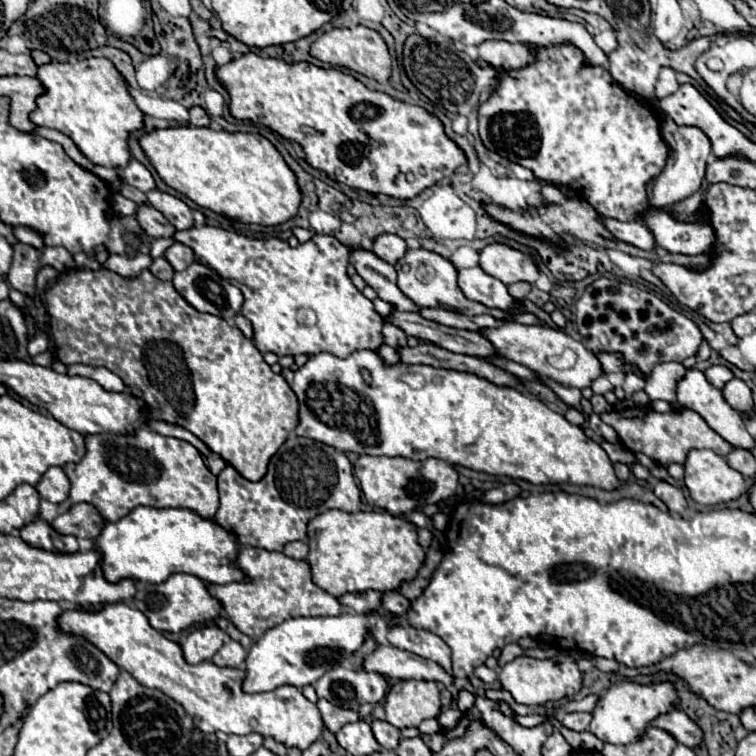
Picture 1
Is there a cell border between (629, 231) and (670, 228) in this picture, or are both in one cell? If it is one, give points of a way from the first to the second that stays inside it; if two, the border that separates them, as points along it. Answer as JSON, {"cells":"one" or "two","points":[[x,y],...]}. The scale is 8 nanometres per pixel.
{"cells":"two","points":[[642,219],[649,227],[649,230],[653,231],[653,236],[656,238],[659,249]]}

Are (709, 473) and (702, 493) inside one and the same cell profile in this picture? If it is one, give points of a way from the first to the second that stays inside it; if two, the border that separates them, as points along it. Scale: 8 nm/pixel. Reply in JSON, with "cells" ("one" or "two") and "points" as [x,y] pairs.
{"cells":"one","points":[[709,484]]}

